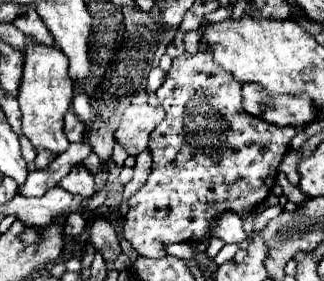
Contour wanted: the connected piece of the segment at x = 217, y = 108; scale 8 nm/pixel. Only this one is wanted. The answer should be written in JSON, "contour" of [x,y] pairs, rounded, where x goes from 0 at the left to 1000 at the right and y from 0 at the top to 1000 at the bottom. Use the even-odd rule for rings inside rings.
{"contour":[[[630,178],[630,185],[605,185],[605,192],[568,185],[562,199],[549,199],[549,206],[531,214],[531,242],[519,249],[519,263],[506,278],[506,299],[481,320],[481,342],[488,342],[500,384],[512,391],[512,420],[463,477],[457,527],[463,527],[469,562],[475,562],[469,612],[457,626],[457,648],[395,712],[395,733],[401,740],[395,740],[395,762],[383,776],[383,847],[407,868],[407,883],[432,911],[451,911],[451,918],[500,918],[500,904],[512,904],[500,890],[500,868],[512,868],[512,861],[580,861],[580,868],[623,861],[642,840],[642,826],[654,819],[654,804],[660,804],[660,790],[673,783],[679,762],[722,754],[722,762],[735,762],[753,783],[840,683],[846,641],[852,641],[852,619],[858,619],[858,591],[864,591],[870,562],[883,555],[883,541],[895,527],[895,498],[914,484],[914,456],[907,448],[846,448],[846,441],[809,434],[802,420],[784,420],[784,413],[759,406],[759,391],[747,384],[747,327],[741,320],[747,320],[747,299],[710,256],[698,256],[685,242],[673,249],[673,228],[654,206],[654,178]]]}

